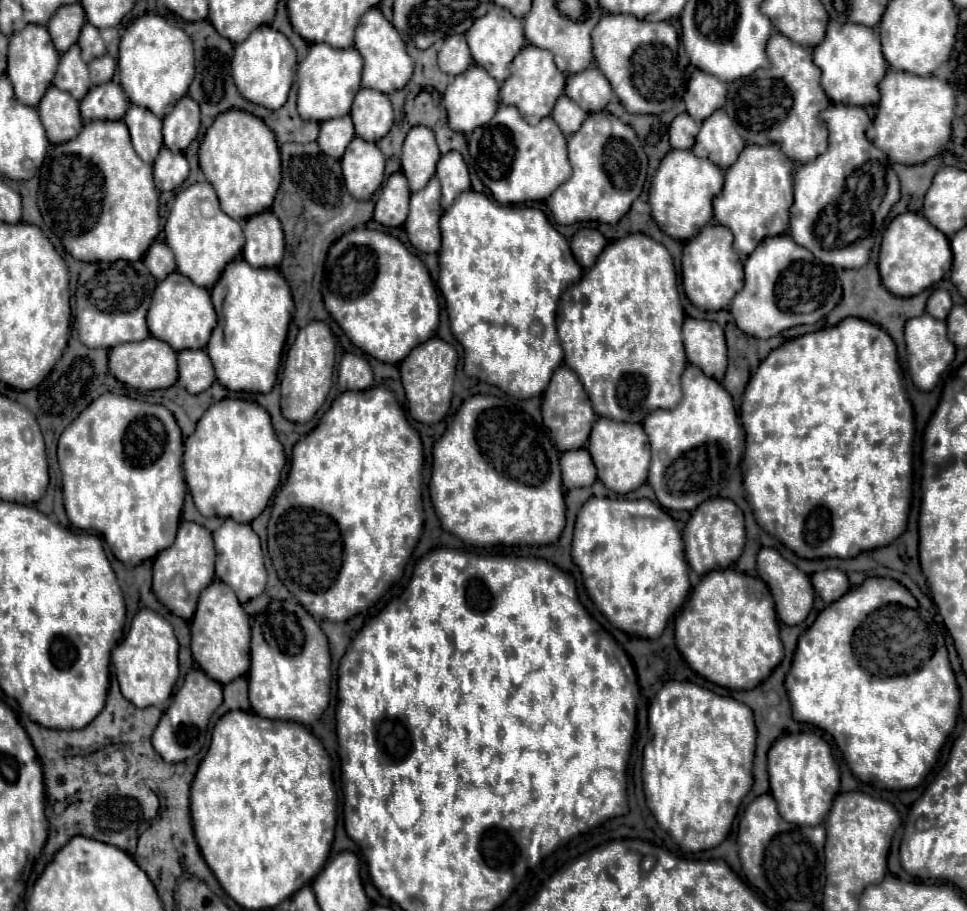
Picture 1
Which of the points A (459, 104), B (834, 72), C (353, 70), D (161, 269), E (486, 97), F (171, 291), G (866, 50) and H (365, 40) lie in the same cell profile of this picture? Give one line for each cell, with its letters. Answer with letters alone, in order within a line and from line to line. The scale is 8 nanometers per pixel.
A E
B G
C
D
F
H

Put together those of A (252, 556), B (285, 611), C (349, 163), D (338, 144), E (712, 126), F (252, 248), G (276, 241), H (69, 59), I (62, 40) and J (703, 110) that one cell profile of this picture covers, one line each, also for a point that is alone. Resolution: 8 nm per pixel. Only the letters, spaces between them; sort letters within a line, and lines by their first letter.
A
B
C
D
E
F G
H
I
J

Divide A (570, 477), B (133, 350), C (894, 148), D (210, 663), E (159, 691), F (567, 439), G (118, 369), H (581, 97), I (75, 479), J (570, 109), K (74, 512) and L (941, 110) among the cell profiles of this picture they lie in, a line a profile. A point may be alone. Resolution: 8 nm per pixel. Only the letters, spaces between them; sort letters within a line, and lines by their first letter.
A
B G
C L
D
E
F
H
I K
J

